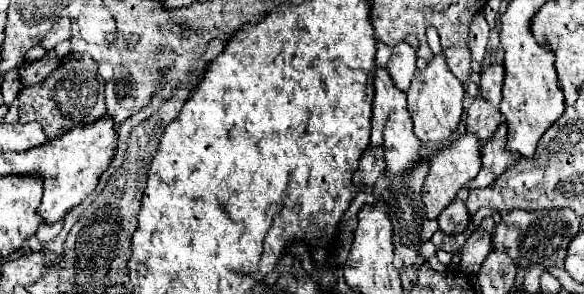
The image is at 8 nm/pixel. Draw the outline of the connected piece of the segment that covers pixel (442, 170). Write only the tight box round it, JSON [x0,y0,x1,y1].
[423,133,481,219]

